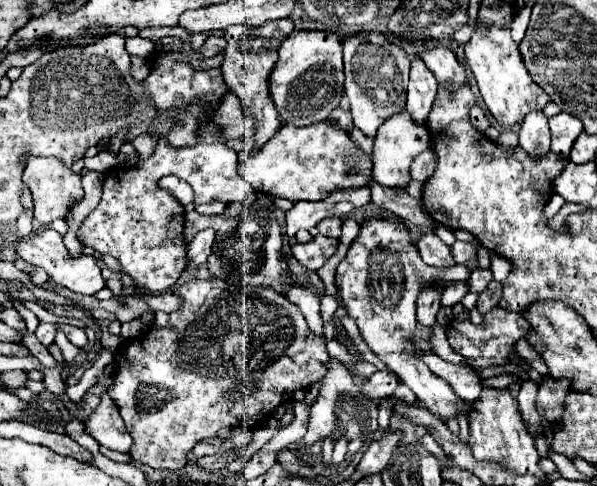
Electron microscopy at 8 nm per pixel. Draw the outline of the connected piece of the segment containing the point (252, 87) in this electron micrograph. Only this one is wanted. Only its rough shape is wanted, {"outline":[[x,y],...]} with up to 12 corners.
{"outline":[[286,18],[224,30],[222,78],[256,122],[246,162],[280,128],[268,76]]}

